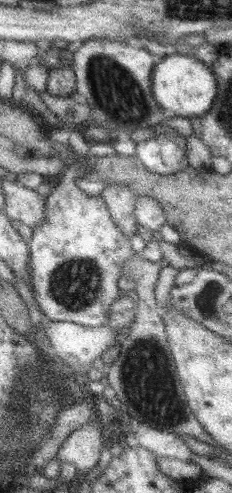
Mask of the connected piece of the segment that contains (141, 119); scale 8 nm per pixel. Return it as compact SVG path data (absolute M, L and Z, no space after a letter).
M98 38L86 41L74 54L76 87L78 98L88 102L92 108L92 125L110 129L112 139L118 131L138 131L148 129L168 120L162 116L164 109L154 99L151 73L155 55L150 54L138 43L124 41L100 41Z

